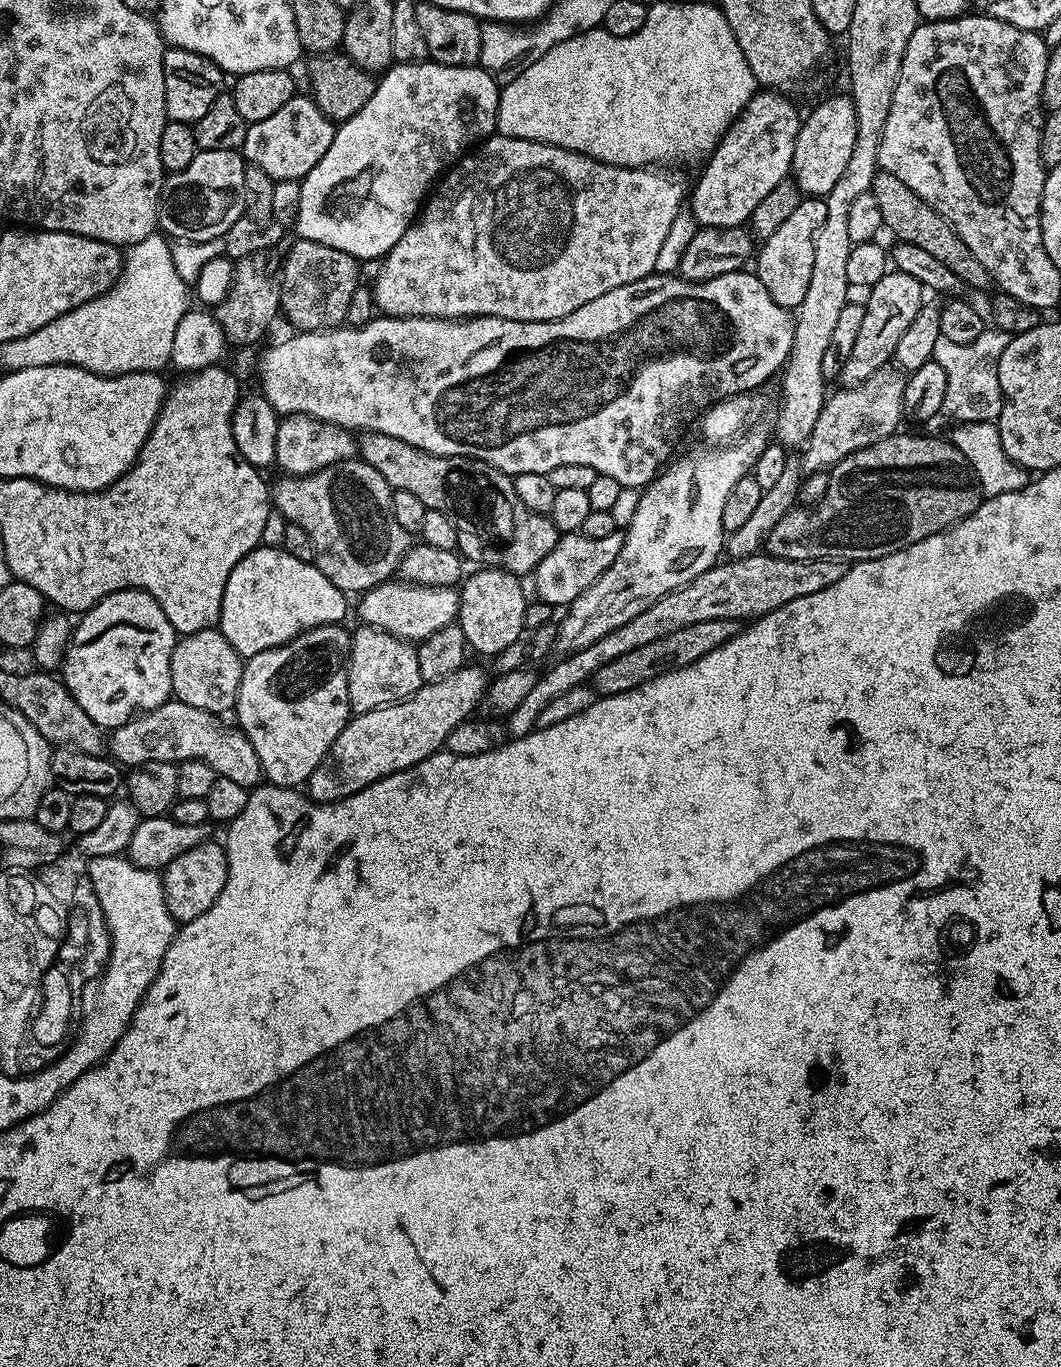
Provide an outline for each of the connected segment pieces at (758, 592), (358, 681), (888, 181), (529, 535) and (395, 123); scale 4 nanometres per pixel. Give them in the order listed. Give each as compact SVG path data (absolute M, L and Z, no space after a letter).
M753 554L740 560L729 559L728 564L724 563L717 562L710 570L698 574L698 578L655 600L649 608L642 610L642 614L618 626L618 630L610 630L610 634L586 648L571 651L565 657L566 660L558 661L553 668L541 671L534 686L530 686L526 698L522 698L522 702L518 702L518 706L514 706L514 710L506 717L507 735L515 738L533 731L536 728L536 716L542 706L546 706L546 702L558 698L558 694L566 694L566 690L581 687L585 683L584 678L591 679L603 664L628 654L630 650L638 650L638 646L646 646L646 642L654 642L654 638L666 638L666 634L674 634L698 622L751 622L778 610L778 606L786 606L786 602L794 602L796 598L806 598L806 594L818 594L818 590L834 586L834 582L838 582L838 578L842 578L846 571L843 560L787 560L767 554Z
M361 623L357 632L350 636L350 655L348 658L348 700L352 703L353 713L369 712L387 704L397 704L406 700L425 683L420 669L417 649L402 636L395 636L385 628L376 628L373 624Z
M877 171L872 183L871 194L878 201L878 207L882 210L884 228L887 231L897 232L896 236L901 241L914 243L932 254L934 258L940 259L943 266L949 267L960 282L969 280L973 284L972 288L976 290L984 290L989 287L990 277L988 271L982 266L982 262L978 262L978 258L974 258L974 254L970 254L966 242L962 242L962 238L958 238L958 234L952 229L950 222L946 218L942 218L942 214L938 214L938 210L934 210L934 206L930 206L925 200L918 198L918 194L914 194L914 190L910 190L910 186L906 186L906 182L894 178L894 174L889 172Z
M369 430L359 433L358 456L374 466L374 470L386 478L393 490L410 490L410 494L420 499L422 506L446 514L460 533L458 548L465 561L477 560L475 563L480 566L505 566L509 572L532 574L538 562L542 562L550 550L554 550L558 533L551 519L534 514L534 510L526 510L526 505L522 503L522 498L518 498L512 485L513 477L486 462L474 460L470 456L439 456L418 446L410 446L410 442L392 438L390 434Z
M433 60L412 64L395 63L379 77L370 102L366 102L366 106L362 106L362 110L358 110L358 114L354 114L354 118L343 121L337 127L334 142L330 142L330 150L326 150L326 154L322 154L318 166L314 166L314 170L310 170L310 174L304 177L300 186L302 198L300 199L300 206L296 215L297 221L303 224L304 220L303 239L320 240L322 246L330 246L334 250L342 250L346 254L356 257L357 261L360 262L365 262L364 260L376 262L387 256L388 252L398 242L398 238L402 238L402 234L408 229L409 224L415 221L437 177L463 155L466 146L472 143L472 145L475 145L478 141L487 139L495 133L499 101L499 85L487 71L479 66L470 68L448 67Z

